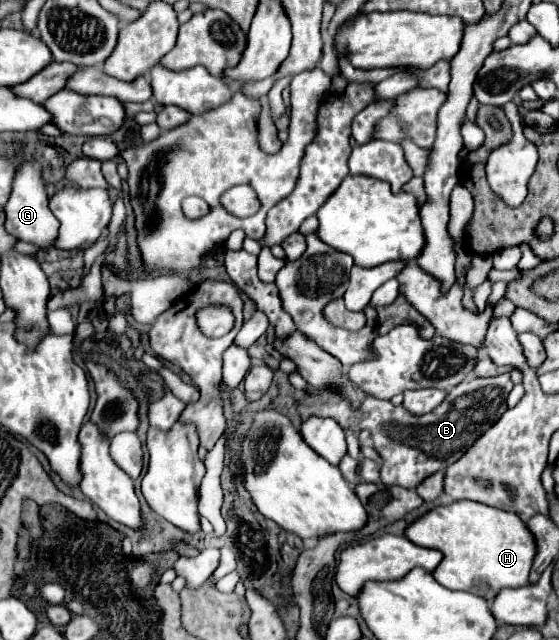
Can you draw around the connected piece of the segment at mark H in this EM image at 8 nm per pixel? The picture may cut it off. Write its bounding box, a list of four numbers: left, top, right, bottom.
[406,501,536,601]

